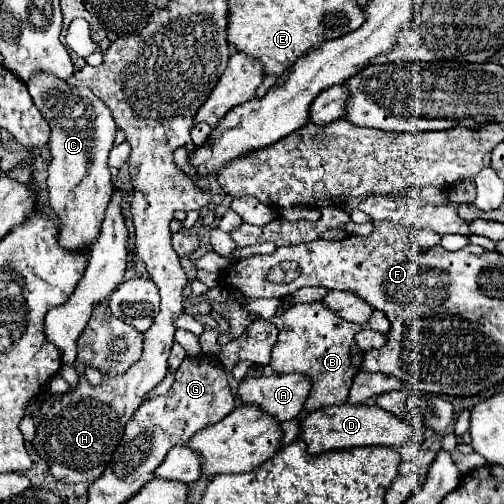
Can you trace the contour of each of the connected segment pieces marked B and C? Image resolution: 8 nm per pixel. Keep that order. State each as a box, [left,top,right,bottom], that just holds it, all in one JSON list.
[[271,301,363,411],[29,73,117,253]]

